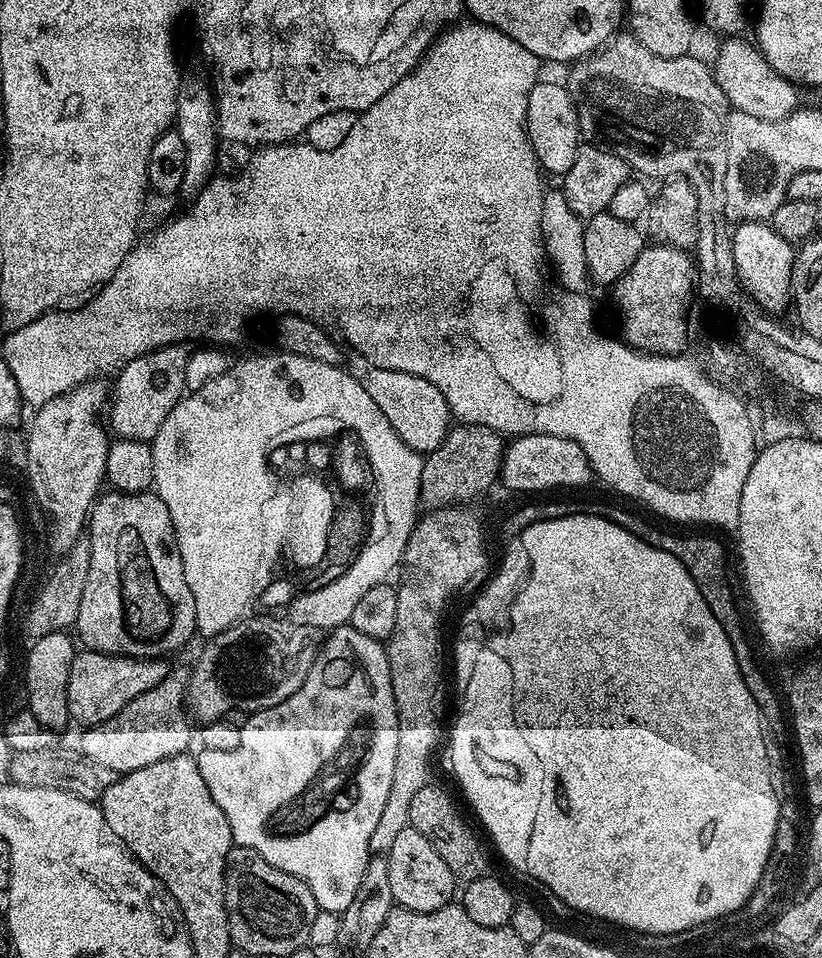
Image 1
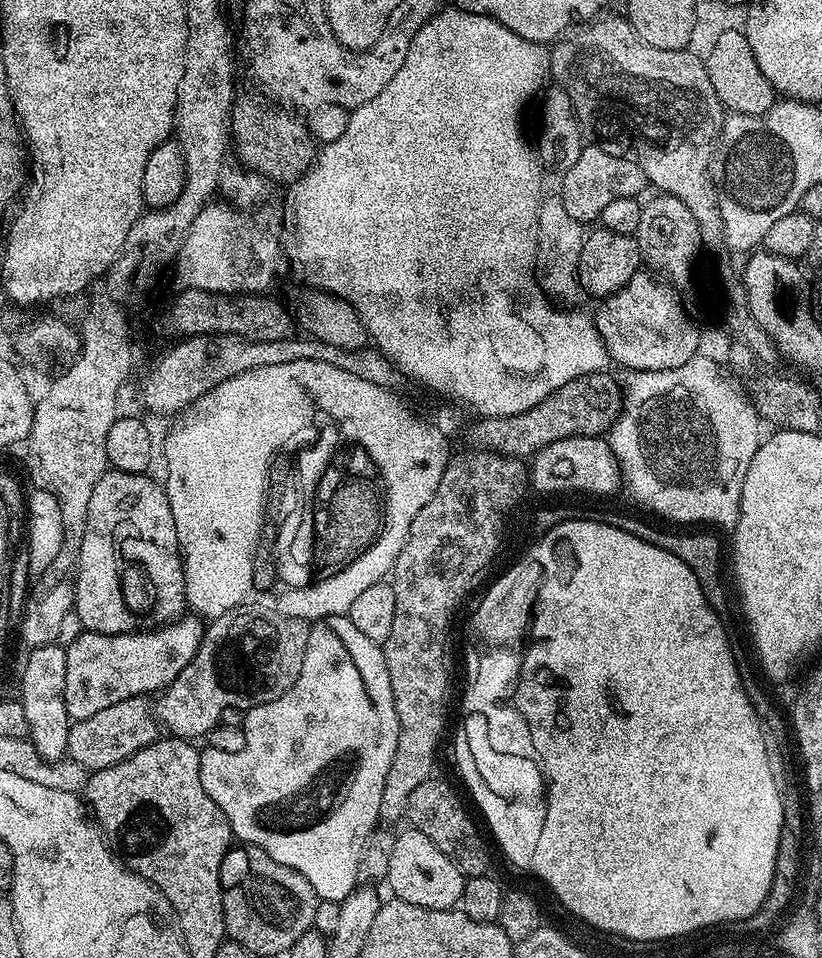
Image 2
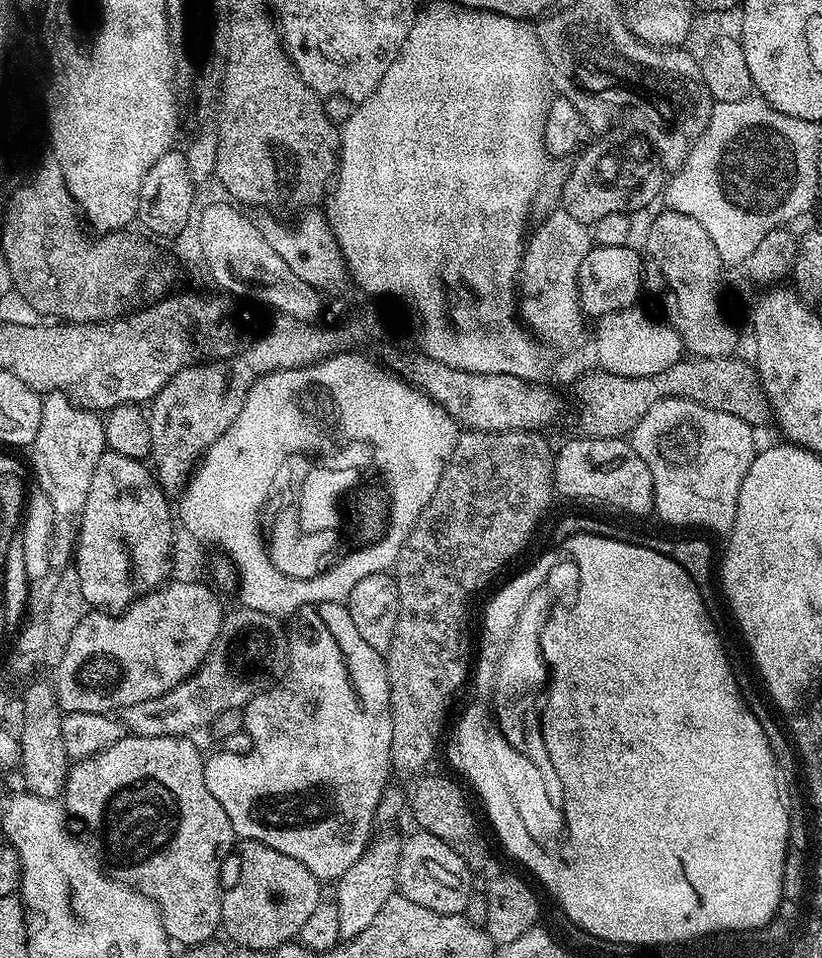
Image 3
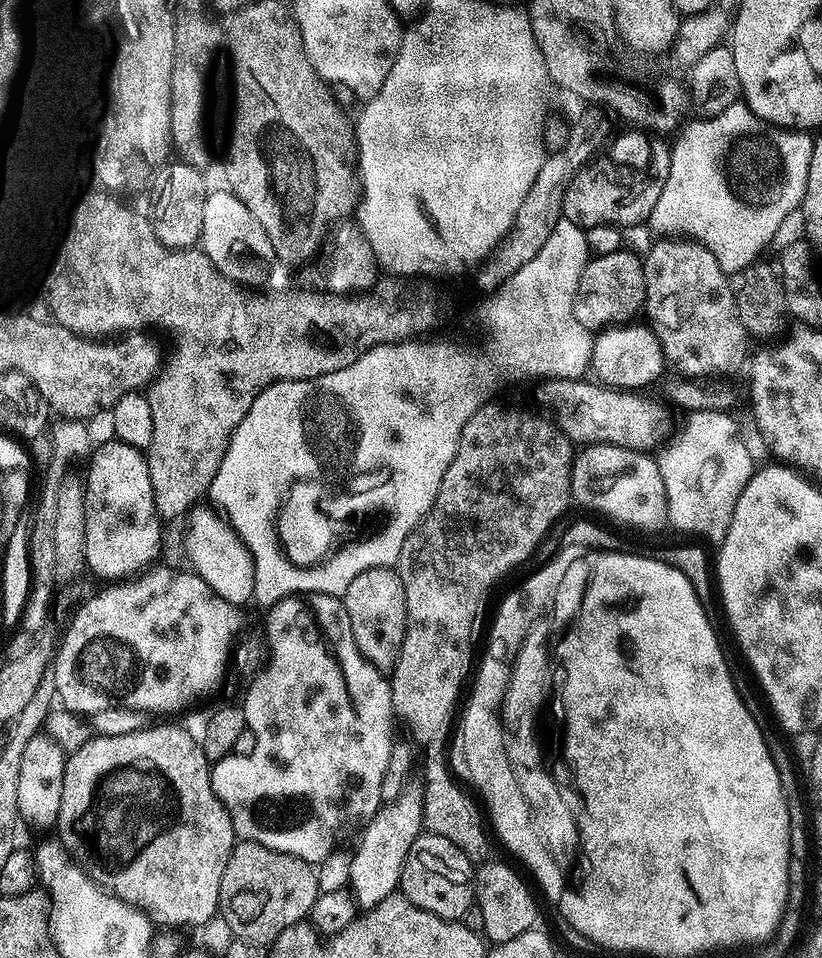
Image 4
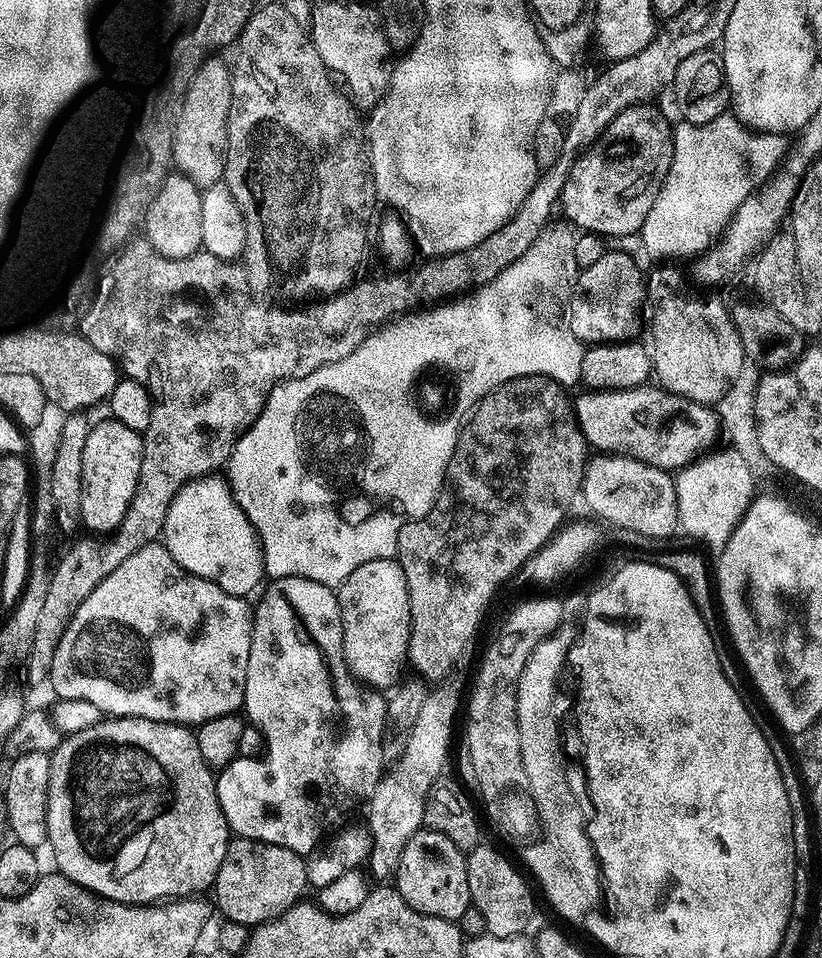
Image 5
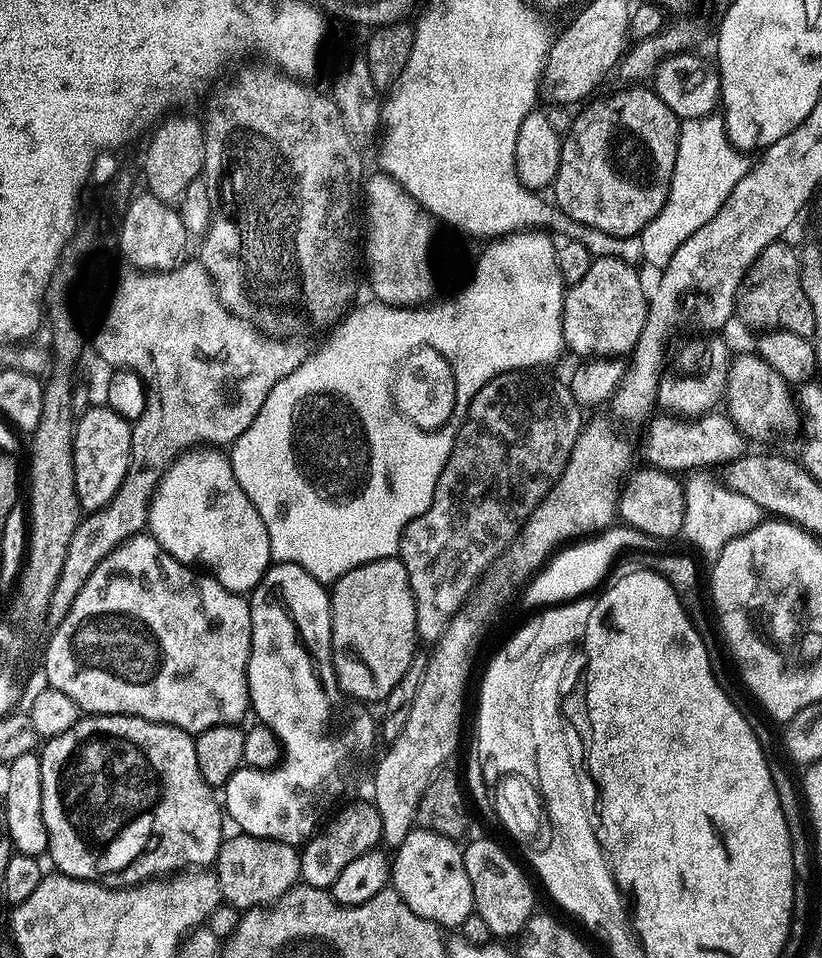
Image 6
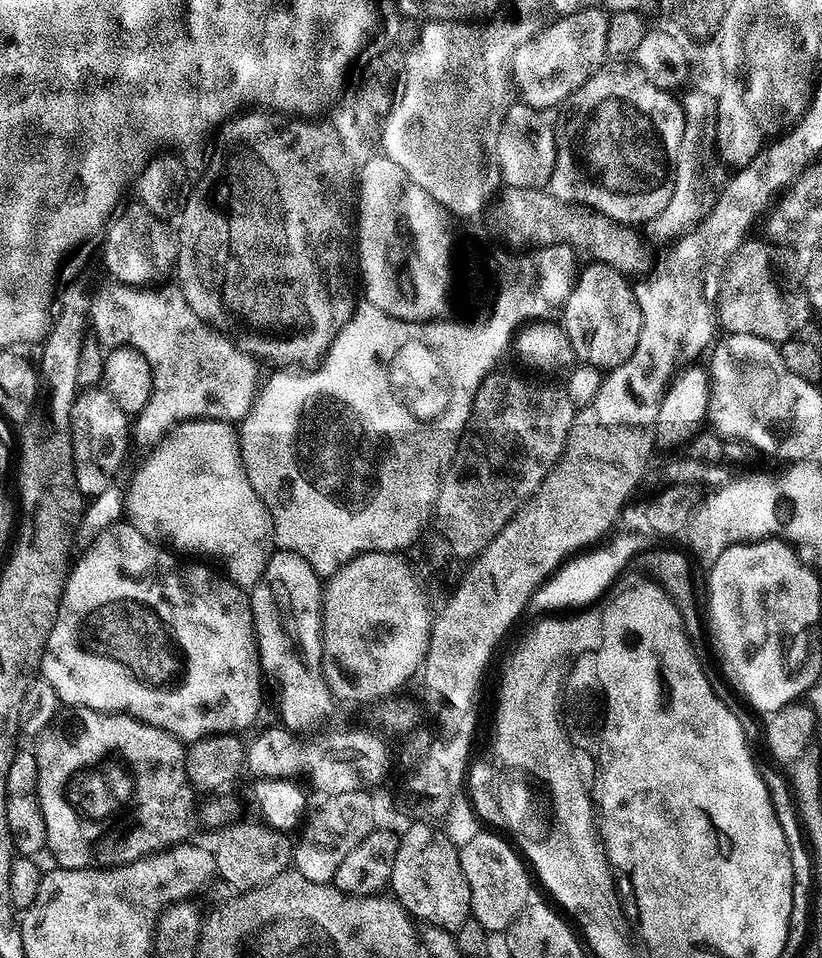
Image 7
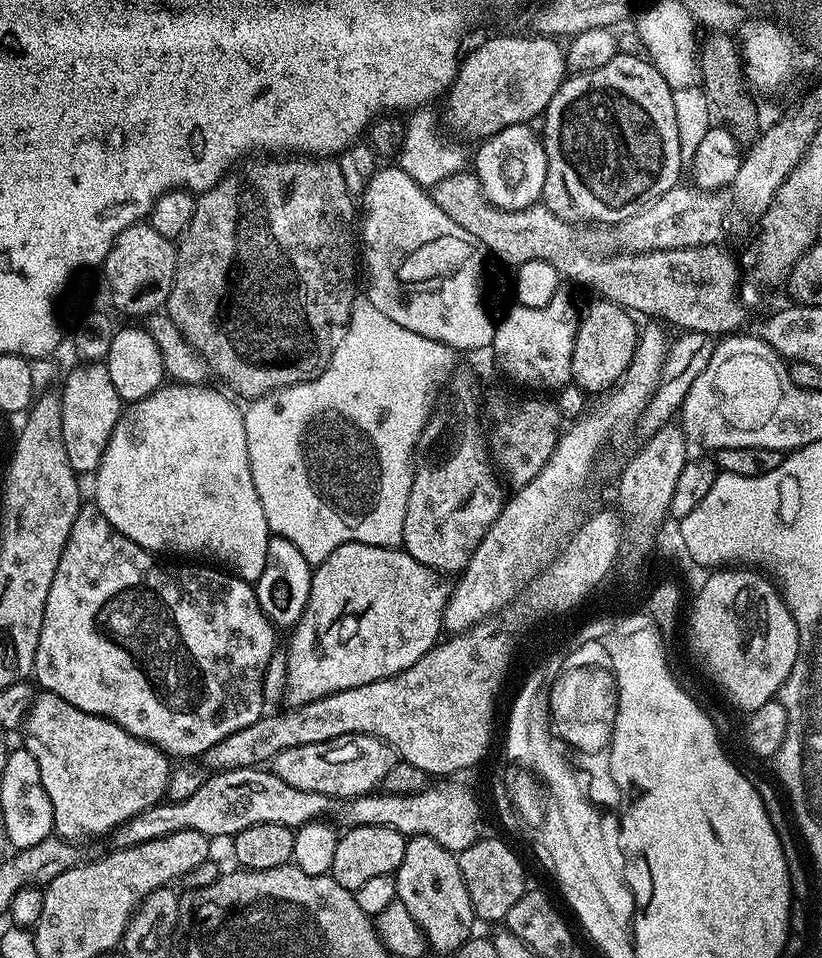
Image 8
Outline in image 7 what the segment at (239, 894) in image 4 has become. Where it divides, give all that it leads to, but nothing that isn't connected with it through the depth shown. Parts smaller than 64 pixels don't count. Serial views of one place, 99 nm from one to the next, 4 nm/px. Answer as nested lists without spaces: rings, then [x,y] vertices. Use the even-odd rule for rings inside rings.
[[[229,823],[219,829],[220,836],[214,843],[216,854],[216,876],[224,879],[236,892],[245,892],[251,888],[261,888],[266,882],[278,878],[278,874],[289,871],[293,863],[293,841],[288,841],[289,833],[268,824]]]

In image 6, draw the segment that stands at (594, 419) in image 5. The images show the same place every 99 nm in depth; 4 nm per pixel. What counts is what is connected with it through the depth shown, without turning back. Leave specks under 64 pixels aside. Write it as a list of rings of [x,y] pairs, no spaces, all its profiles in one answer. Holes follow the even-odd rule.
[[[705,413],[690,420],[679,420],[674,416],[655,417],[648,425],[644,452],[651,467],[660,471],[681,474],[706,466],[723,466],[736,461],[747,453],[747,438],[739,432],[725,413]]]

